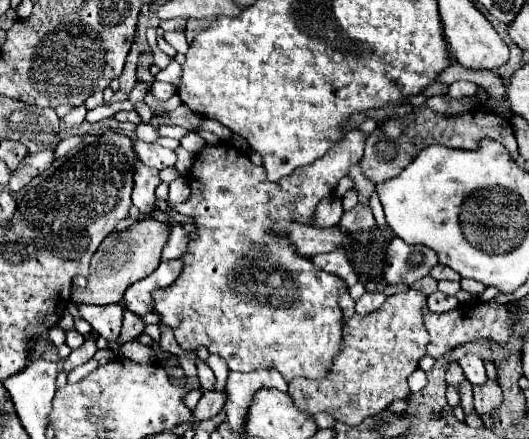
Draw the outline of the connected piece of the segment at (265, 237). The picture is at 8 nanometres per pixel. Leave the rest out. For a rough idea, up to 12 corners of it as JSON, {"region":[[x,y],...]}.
{"region":[[348,131],[268,181],[206,145],[173,208],[184,271],[152,293],[182,349],[324,377],[344,279],[270,227],[310,223],[362,159]]}

